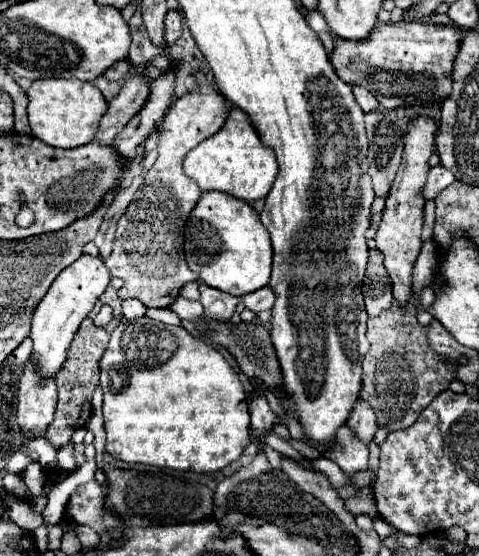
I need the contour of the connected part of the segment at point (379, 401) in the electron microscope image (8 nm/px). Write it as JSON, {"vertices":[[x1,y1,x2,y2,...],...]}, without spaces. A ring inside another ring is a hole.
{"vertices":[[414,296,410,300,408,306,398,306,396,302,382,312,376,318,368,320,368,328,366,328,366,338,370,342,370,350,366,352,364,360,362,360,362,392,360,398,368,400,376,412,376,420,380,426,388,428,390,432,400,430,400,428,408,428,416,422,418,414,444,390,448,390,450,382,456,376,454,364,446,362,440,354,436,354,430,348,430,340,426,336,426,326,422,326,416,320,416,312,414,312]]}

